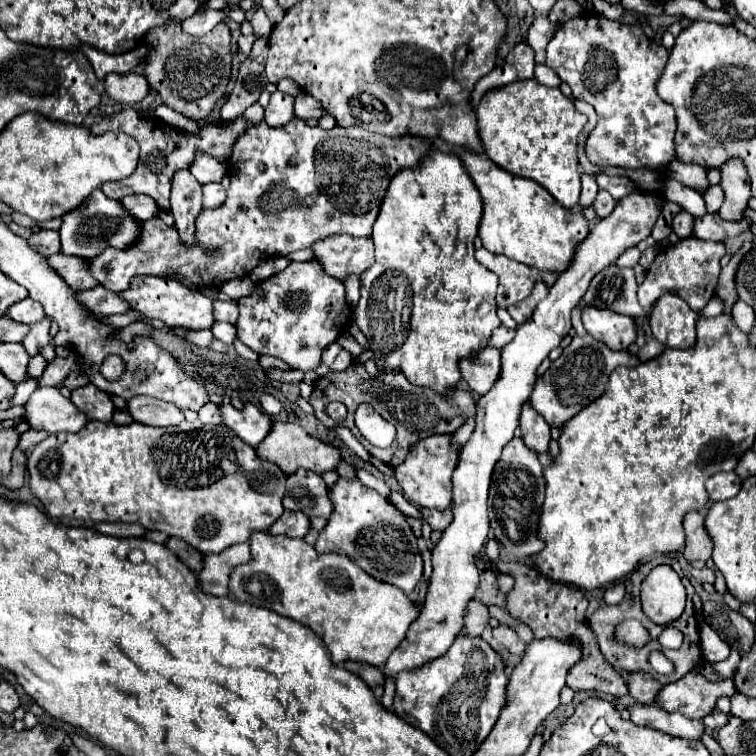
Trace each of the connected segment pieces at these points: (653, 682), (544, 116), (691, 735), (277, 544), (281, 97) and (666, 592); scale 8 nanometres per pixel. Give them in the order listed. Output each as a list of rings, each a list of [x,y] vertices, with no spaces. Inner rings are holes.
[[[626,674],[624,676],[628,692],[632,698],[636,698],[642,704],[652,704],[654,696],[658,694],[658,690],[662,688],[662,684],[652,676],[652,674]]]
[[[532,78],[486,92],[476,106],[476,118],[482,146],[492,162],[510,174],[538,182],[566,208],[578,204],[580,172],[576,138],[588,118],[574,108],[570,98],[558,88],[542,86]]]
[[[672,714],[672,736],[686,740],[700,740],[704,734],[704,724],[700,720],[690,720],[682,714]]]
[[[254,532],[250,534],[250,552],[252,560],[236,566],[230,572],[228,582],[230,596],[238,602],[258,604],[262,608],[274,610],[286,618],[292,618],[308,626],[310,630],[314,630],[314,634],[318,634],[324,640],[326,648],[332,654],[334,664],[342,664],[346,660],[366,662],[370,666],[386,664],[394,648],[404,640],[410,624],[418,618],[414,602],[410,602],[402,590],[386,582],[374,580],[364,570],[358,570],[358,566],[354,566],[350,558],[338,554],[318,554],[302,538],[286,538],[272,536],[266,532]]]
[[[276,90],[264,110],[264,122],[270,126],[284,126],[294,118],[294,98]]]
[[[656,566],[642,582],[640,600],[642,612],[654,624],[668,626],[680,618],[686,602],[686,590],[670,566]]]

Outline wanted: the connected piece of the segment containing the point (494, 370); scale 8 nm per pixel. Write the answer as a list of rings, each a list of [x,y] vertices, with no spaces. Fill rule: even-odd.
[[[484,348],[474,358],[462,358],[458,362],[462,378],[476,394],[486,394],[498,378],[500,372],[500,350],[498,348]]]

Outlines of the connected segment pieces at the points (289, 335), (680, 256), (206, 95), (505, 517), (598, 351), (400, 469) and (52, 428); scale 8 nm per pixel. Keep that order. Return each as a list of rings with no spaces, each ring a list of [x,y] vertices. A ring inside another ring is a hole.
[[[292,262],[280,274],[256,284],[254,294],[240,298],[238,306],[238,338],[256,354],[276,356],[302,372],[320,364],[322,350],[338,338],[352,314],[344,296],[344,284],[328,276],[318,262]]]
[[[694,236],[682,238],[676,244],[664,248],[658,252],[656,260],[646,272],[644,282],[638,288],[638,302],[650,314],[654,302],[664,296],[666,292],[680,296],[692,310],[700,312],[708,300],[714,296],[716,284],[718,284],[718,274],[720,274],[720,258],[726,254],[724,244],[720,242],[708,242],[708,240],[698,240]]]
[[[166,22],[164,26],[148,30],[142,44],[148,46],[148,56],[144,58],[144,76],[160,94],[162,102],[186,118],[206,118],[214,104],[224,96],[230,82],[232,50],[228,26],[220,22],[204,36],[190,36],[182,30],[180,22]]]
[[[514,436],[504,448],[502,458],[494,466],[488,498],[490,526],[494,530],[494,538],[504,546],[506,554],[514,558],[526,558],[542,550],[544,542],[536,538],[536,524],[542,502],[544,502],[544,476],[538,456],[526,448],[520,436]]]
[[[576,306],[572,314],[572,326],[576,328],[576,336],[572,338],[570,346],[564,348],[562,356],[550,364],[550,368],[536,380],[536,386],[530,396],[530,404],[538,410],[550,426],[562,426],[574,414],[578,414],[584,406],[594,402],[606,388],[608,376],[616,366],[638,366],[638,358],[628,352],[614,352],[602,342],[590,338],[582,326],[582,308]]]
[[[432,434],[430,438],[422,438],[422,442],[410,446],[410,454],[404,458],[402,464],[394,468],[404,496],[422,508],[448,508],[452,502],[452,472],[458,464],[458,454],[460,448],[452,442],[452,434]]]
[[[38,388],[24,404],[24,422],[34,430],[56,432],[78,432],[88,420],[58,388]]]

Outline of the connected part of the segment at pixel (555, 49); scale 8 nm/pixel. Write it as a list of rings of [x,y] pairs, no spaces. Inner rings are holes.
[[[584,14],[580,18],[572,18],[552,36],[546,48],[546,66],[550,66],[560,76],[560,80],[572,88],[574,98],[592,104],[598,114],[596,128],[592,130],[586,142],[586,156],[590,162],[598,166],[620,168],[662,168],[674,158],[674,108],[662,102],[662,98],[658,98],[656,92],[656,82],[664,70],[666,60],[666,48],[650,42],[640,26],[624,26],[604,16]]]

